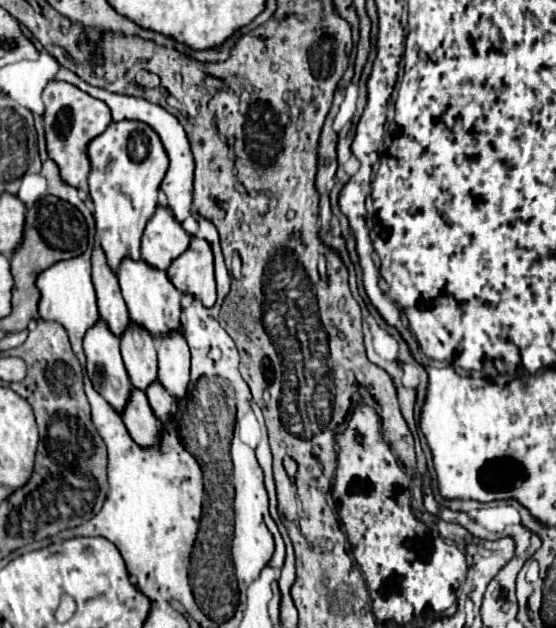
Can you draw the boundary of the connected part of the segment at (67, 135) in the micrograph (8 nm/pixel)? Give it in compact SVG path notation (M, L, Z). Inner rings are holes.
M52 80L44 88L44 132L46 132L46 152L50 160L54 160L60 168L62 182L84 190L88 196L88 174L90 174L90 158L88 158L88 144L100 136L108 124L112 122L110 108L90 94L82 92L74 84Z

